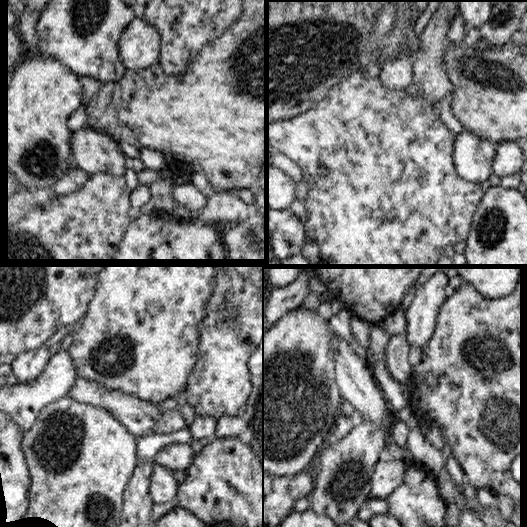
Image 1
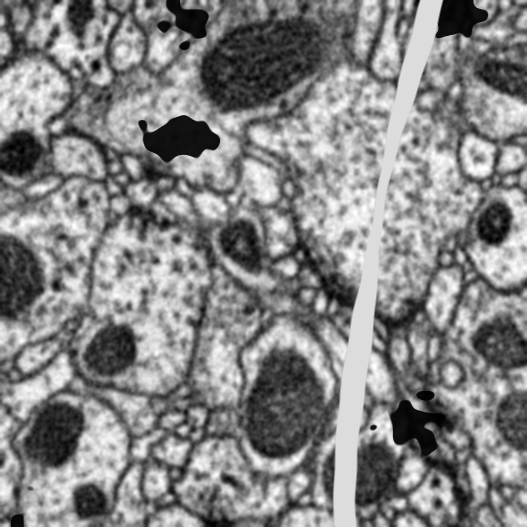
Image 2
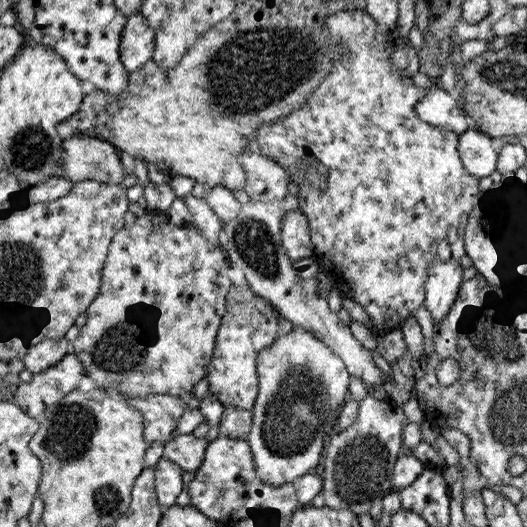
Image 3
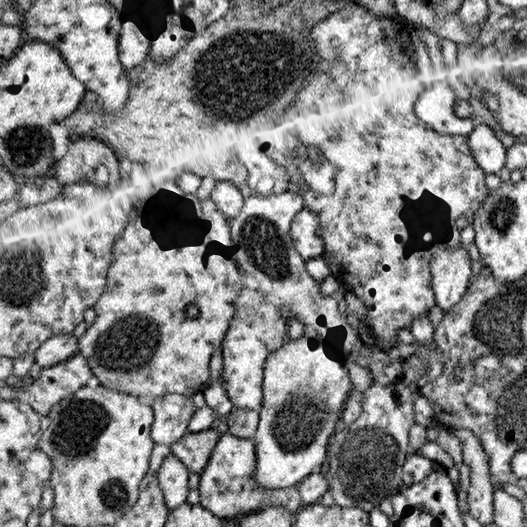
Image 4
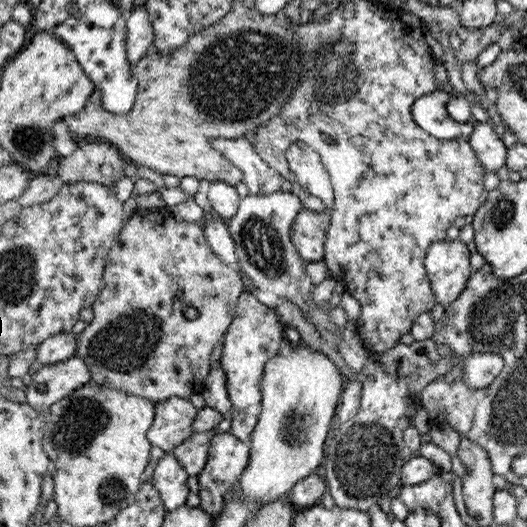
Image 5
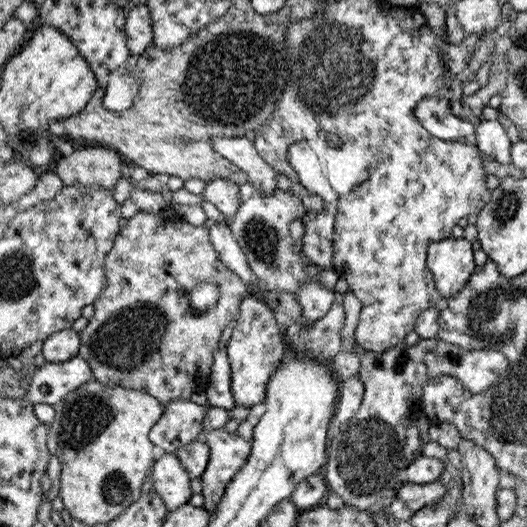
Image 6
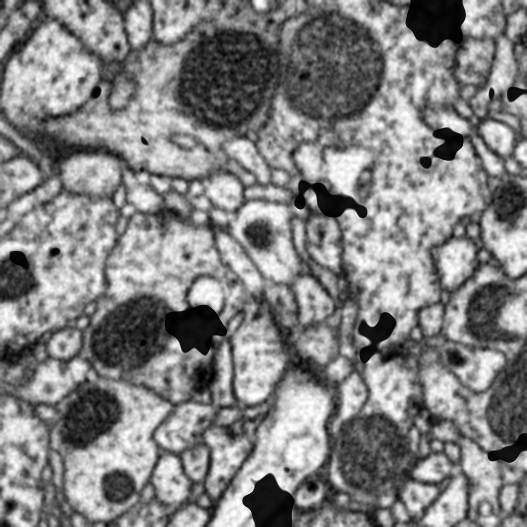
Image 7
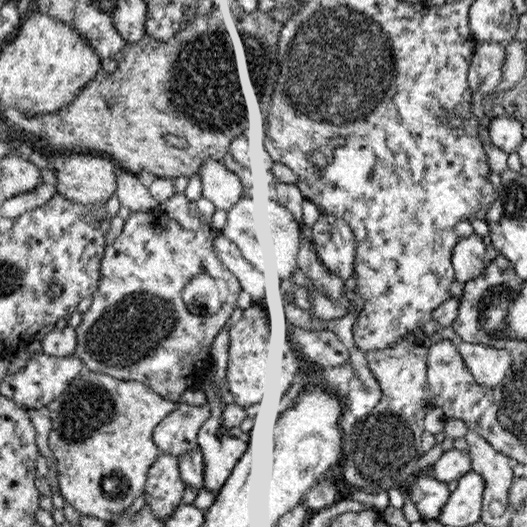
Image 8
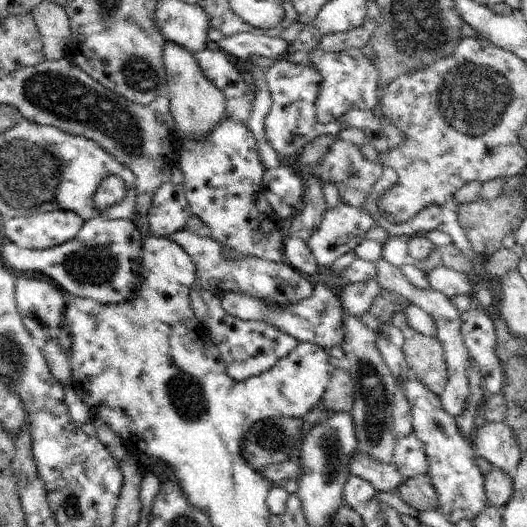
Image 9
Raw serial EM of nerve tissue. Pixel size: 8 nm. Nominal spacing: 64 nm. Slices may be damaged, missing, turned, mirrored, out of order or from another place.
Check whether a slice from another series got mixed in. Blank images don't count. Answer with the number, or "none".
9

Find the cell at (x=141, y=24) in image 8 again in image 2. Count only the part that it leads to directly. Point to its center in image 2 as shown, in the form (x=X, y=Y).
(x=130, y=50)

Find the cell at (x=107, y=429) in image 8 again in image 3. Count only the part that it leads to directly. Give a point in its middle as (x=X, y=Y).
(x=94, y=446)

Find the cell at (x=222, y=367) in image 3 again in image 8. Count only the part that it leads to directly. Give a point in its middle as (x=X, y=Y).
(x=256, y=364)

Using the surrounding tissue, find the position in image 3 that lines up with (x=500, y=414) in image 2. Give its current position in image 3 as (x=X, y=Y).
(x=491, y=413)

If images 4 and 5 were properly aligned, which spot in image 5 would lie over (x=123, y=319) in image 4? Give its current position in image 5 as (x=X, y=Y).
(x=119, y=320)

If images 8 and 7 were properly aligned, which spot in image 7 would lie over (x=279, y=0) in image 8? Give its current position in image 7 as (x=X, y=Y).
(x=275, y=0)

